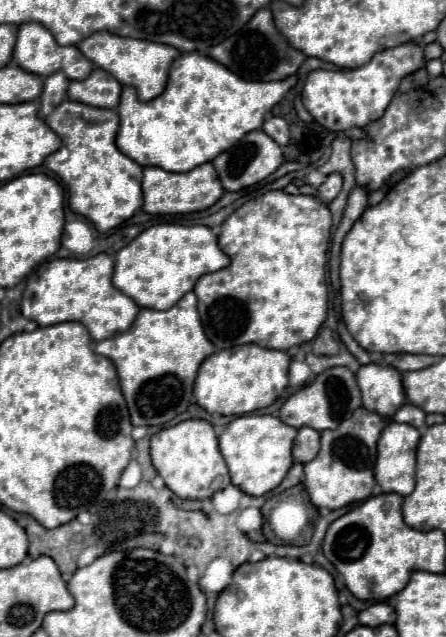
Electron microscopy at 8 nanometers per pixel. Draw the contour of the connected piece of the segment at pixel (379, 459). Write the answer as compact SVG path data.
M390 422L380 440L378 440L378 454L376 454L376 466L374 466L374 478L382 492L396 492L400 496L408 496L414 490L414 474L416 474L416 448L420 442L418 428L410 424L398 424Z

